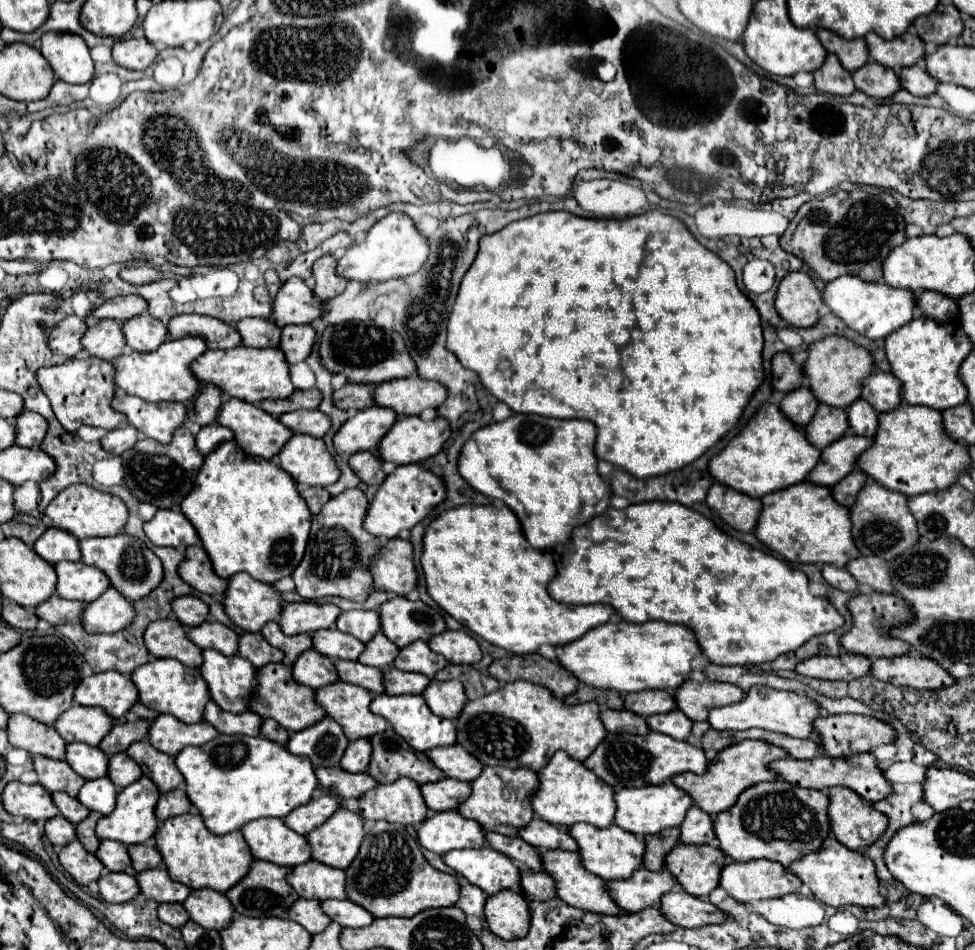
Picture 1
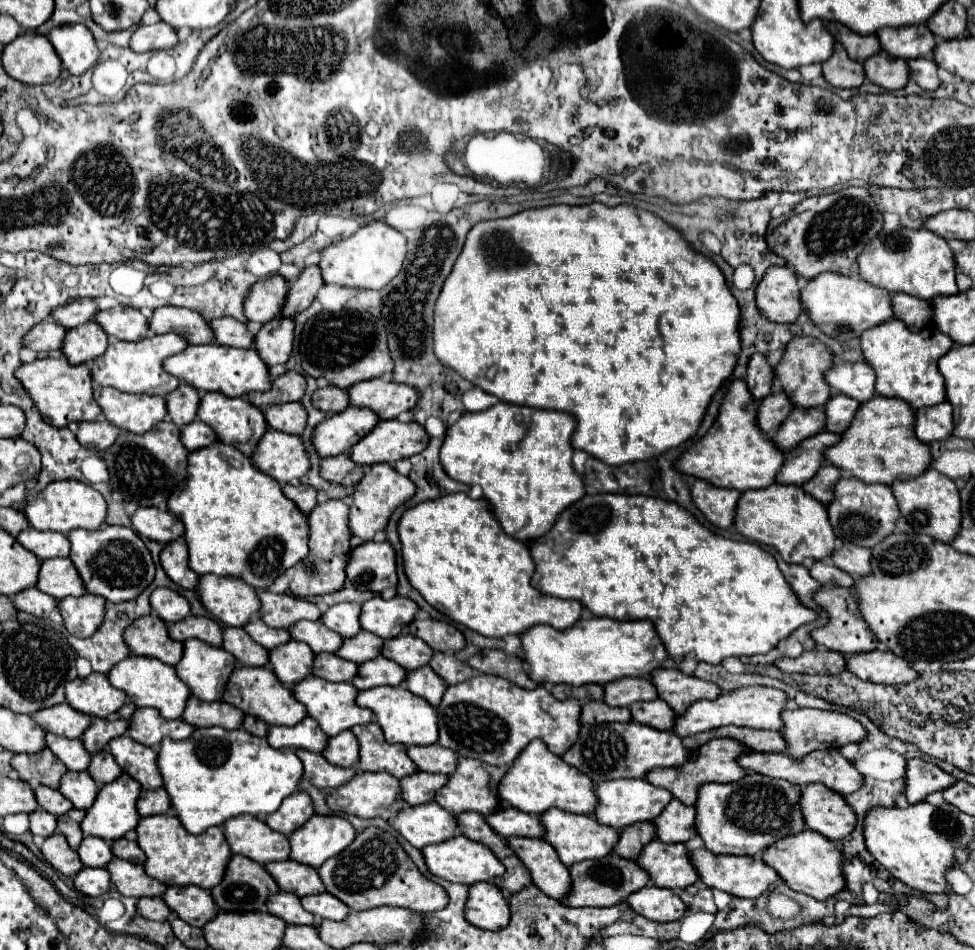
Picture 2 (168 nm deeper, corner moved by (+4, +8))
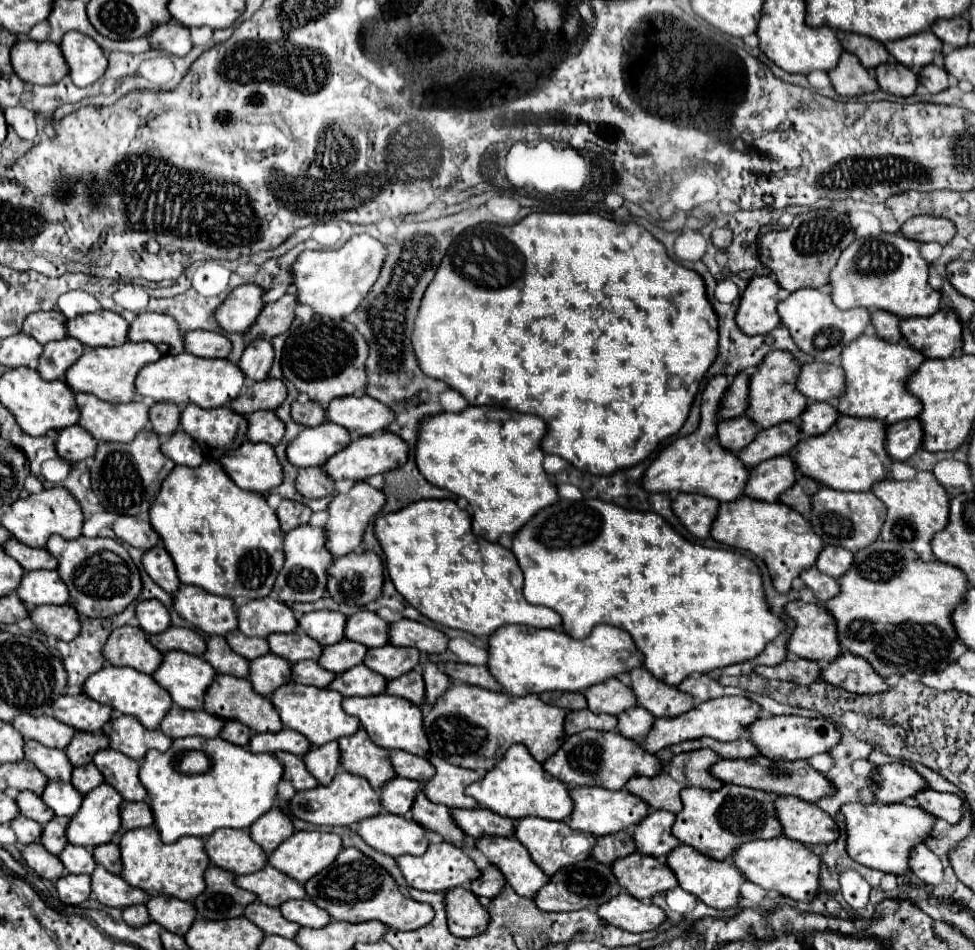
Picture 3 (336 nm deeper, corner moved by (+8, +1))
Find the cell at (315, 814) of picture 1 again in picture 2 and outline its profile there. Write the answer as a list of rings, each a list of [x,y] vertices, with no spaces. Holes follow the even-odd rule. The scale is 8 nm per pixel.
[[[293,792],[291,796],[287,796],[287,800],[283,800],[281,808],[277,812],[265,816],[263,822],[271,830],[289,836],[291,832],[301,828],[311,816],[313,816],[313,806],[311,806],[309,794]]]

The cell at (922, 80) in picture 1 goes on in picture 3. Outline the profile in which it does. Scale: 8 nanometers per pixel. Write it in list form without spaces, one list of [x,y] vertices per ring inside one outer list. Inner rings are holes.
[[[927,65],[919,71],[919,83],[927,89],[927,93],[941,93],[947,89],[947,71],[937,65]]]

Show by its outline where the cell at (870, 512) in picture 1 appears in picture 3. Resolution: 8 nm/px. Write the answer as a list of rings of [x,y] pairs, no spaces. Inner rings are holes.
[[[821,487],[817,495],[813,495],[813,511],[811,511],[811,525],[817,535],[827,545],[841,545],[853,553],[865,549],[873,541],[879,539],[881,527],[885,523],[887,507],[877,499],[871,491],[867,493],[845,493],[831,487]]]

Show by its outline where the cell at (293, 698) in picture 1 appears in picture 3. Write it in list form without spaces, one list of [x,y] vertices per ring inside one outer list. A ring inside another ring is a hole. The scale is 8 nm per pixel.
[[[217,675],[215,683],[211,685],[209,693],[205,695],[205,711],[209,711],[211,715],[217,715],[221,719],[235,719],[245,723],[249,729],[253,729],[255,733],[265,733],[265,731],[281,731],[283,723],[281,717],[277,715],[277,709],[273,707],[271,699],[259,695],[253,691],[253,685],[249,683],[249,679],[239,679],[233,675]]]

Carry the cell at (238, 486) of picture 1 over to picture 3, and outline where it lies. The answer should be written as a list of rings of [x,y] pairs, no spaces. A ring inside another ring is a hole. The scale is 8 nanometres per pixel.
[[[205,459],[199,467],[177,465],[163,481],[163,487],[149,509],[151,525],[165,543],[165,549],[177,565],[177,575],[185,585],[203,587],[209,593],[225,597],[261,599],[273,589],[273,583],[285,563],[283,531],[275,509],[267,505],[267,499],[255,491],[237,487],[223,465],[215,459]]]

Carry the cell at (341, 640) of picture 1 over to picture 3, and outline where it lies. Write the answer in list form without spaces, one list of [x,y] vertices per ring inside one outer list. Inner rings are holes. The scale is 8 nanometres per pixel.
[[[303,631],[293,633],[273,633],[267,637],[271,653],[289,659],[291,663],[299,663],[305,659],[319,659],[323,653],[323,645]]]

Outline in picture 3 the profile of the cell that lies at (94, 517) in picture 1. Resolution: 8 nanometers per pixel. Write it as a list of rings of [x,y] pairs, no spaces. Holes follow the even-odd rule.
[[[65,487],[43,489],[37,495],[29,495],[27,499],[19,499],[11,505],[11,511],[1,517],[1,523],[11,531],[15,539],[31,547],[45,547],[47,539],[57,533],[65,539],[77,539],[83,529],[83,509],[79,501]]]

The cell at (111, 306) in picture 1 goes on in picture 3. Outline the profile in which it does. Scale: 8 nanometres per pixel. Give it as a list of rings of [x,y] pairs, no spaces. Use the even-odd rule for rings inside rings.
[[[39,311],[31,313],[23,323],[23,333],[31,335],[39,343],[65,339],[67,337],[67,319],[59,311]]]

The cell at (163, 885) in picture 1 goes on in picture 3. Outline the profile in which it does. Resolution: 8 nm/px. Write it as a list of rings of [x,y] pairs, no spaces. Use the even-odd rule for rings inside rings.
[[[97,865],[97,869],[91,875],[91,889],[95,899],[107,907],[125,909],[135,903],[149,901],[149,895],[143,889],[131,887],[125,879],[121,879],[121,875],[113,875],[101,865]]]

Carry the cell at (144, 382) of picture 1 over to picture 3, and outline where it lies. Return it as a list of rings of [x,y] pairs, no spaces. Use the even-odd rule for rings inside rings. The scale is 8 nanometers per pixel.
[[[125,343],[121,347],[97,347],[87,349],[81,359],[67,369],[65,381],[75,393],[93,393],[109,403],[131,403],[135,399],[135,379],[137,373],[161,357],[153,343]]]

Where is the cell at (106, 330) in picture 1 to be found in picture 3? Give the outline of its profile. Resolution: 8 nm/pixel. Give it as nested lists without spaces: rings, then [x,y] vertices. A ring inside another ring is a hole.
[[[65,337],[61,341],[49,341],[45,345],[45,349],[43,349],[43,355],[39,359],[37,371],[47,381],[63,379],[65,371],[69,369],[69,365],[73,365],[83,355],[83,351],[85,351],[83,343],[73,339],[73,337]]]

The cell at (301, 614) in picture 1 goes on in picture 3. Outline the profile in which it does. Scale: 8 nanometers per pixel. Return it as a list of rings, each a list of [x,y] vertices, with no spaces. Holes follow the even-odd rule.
[[[253,599],[237,609],[239,631],[249,637],[267,637],[271,633],[289,633],[299,627],[291,607],[281,601]]]

